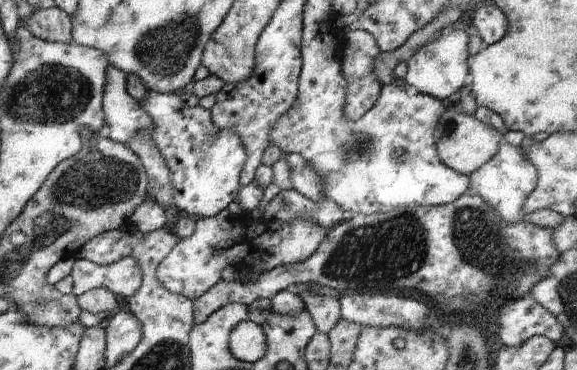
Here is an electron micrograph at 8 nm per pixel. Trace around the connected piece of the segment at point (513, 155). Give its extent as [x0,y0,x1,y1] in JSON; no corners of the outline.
[469,140,538,223]

